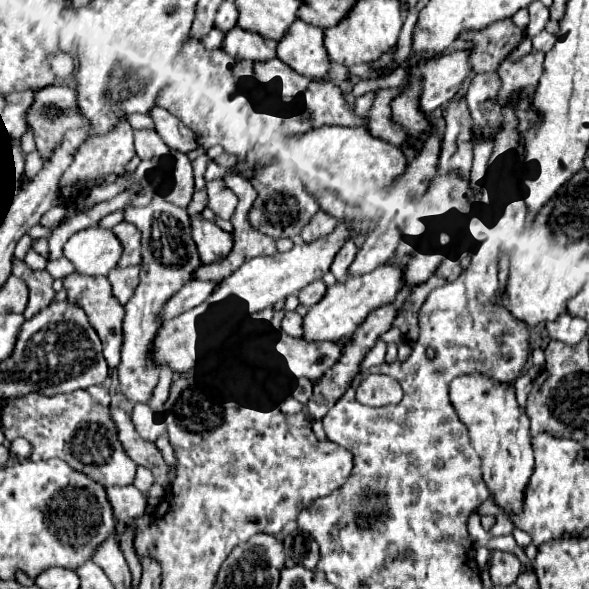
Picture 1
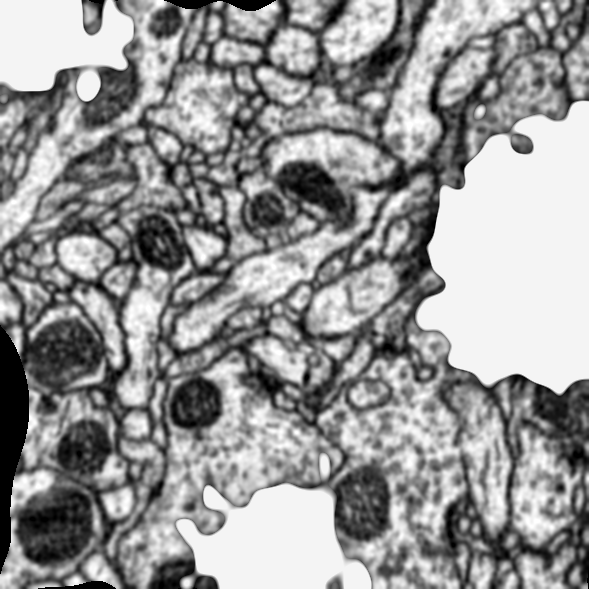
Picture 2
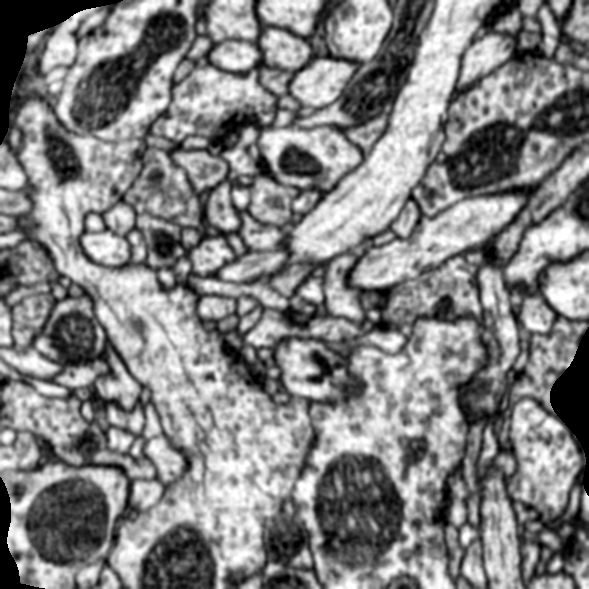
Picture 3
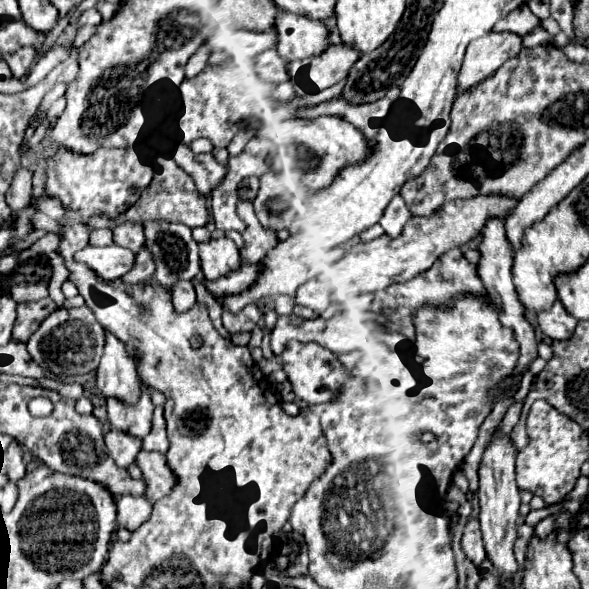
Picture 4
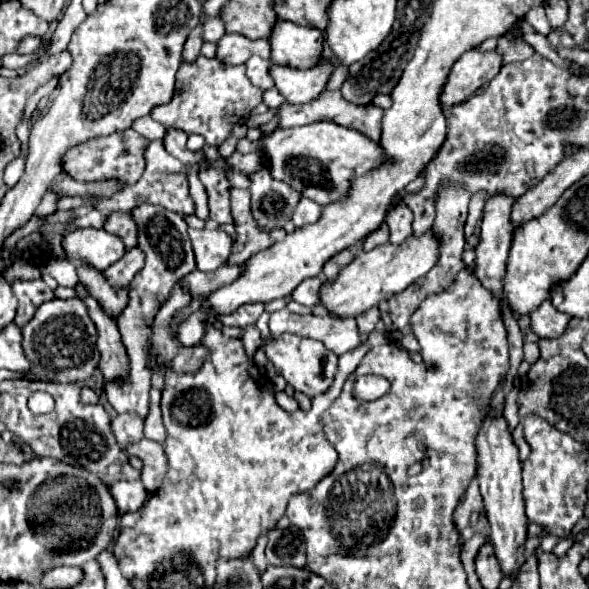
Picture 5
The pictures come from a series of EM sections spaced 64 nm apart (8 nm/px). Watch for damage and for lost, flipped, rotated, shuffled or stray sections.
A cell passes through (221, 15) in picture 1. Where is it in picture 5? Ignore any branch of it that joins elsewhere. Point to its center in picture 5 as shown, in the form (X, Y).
(215, 29)

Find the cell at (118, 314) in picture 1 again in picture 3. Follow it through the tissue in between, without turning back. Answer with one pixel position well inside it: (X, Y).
(120, 387)

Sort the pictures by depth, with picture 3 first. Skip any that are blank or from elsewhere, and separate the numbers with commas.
3, 4, 5, 2, 1

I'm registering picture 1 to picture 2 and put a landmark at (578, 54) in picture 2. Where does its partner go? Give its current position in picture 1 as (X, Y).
(564, 56)

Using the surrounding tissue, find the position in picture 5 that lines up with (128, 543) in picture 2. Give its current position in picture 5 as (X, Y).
(134, 539)

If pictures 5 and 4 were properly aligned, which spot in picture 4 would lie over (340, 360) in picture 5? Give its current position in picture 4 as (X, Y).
(339, 359)

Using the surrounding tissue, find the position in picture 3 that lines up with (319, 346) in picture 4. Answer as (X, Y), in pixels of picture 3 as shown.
(307, 337)

